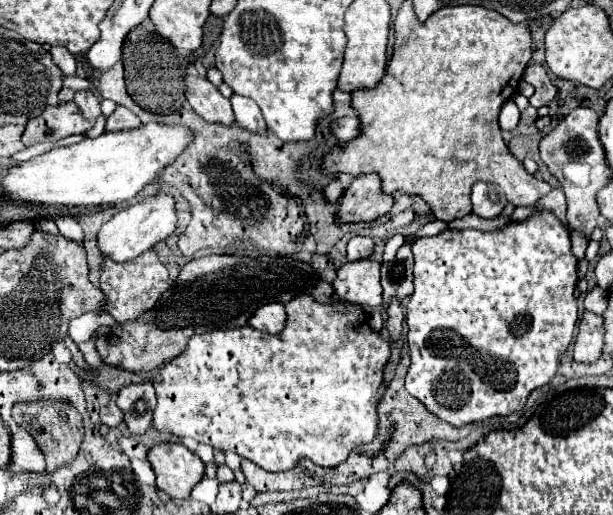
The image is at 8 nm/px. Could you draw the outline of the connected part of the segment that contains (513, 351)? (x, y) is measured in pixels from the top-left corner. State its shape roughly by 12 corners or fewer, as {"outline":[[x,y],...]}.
{"outline":[[552,211],[416,239],[406,391],[520,411],[578,319]]}

